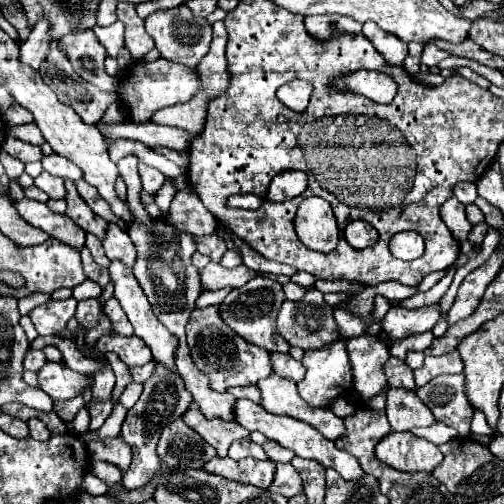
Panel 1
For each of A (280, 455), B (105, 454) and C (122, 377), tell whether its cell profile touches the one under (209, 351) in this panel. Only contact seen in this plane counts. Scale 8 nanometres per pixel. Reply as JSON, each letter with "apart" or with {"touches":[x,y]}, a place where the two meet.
{"A":"apart","B":"apart","C":"apart"}

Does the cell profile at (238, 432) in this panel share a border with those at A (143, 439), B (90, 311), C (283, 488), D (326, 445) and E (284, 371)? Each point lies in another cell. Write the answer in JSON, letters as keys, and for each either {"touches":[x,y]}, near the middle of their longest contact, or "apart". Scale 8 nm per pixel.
{"A":{"touches":[187,409]},"B":"apart","C":"apart","D":{"touches":[243,427]},"E":"apart"}

